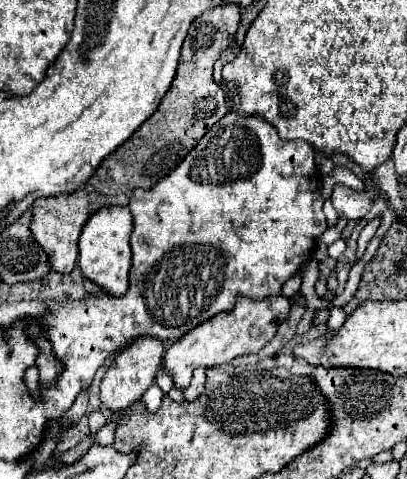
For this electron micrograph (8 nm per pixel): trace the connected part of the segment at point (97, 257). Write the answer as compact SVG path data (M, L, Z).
M110 206L94 212L94 216L86 222L80 234L80 254L78 266L84 278L102 286L112 296L124 296L128 290L128 272L130 272L130 232L132 232L132 216L126 206Z

